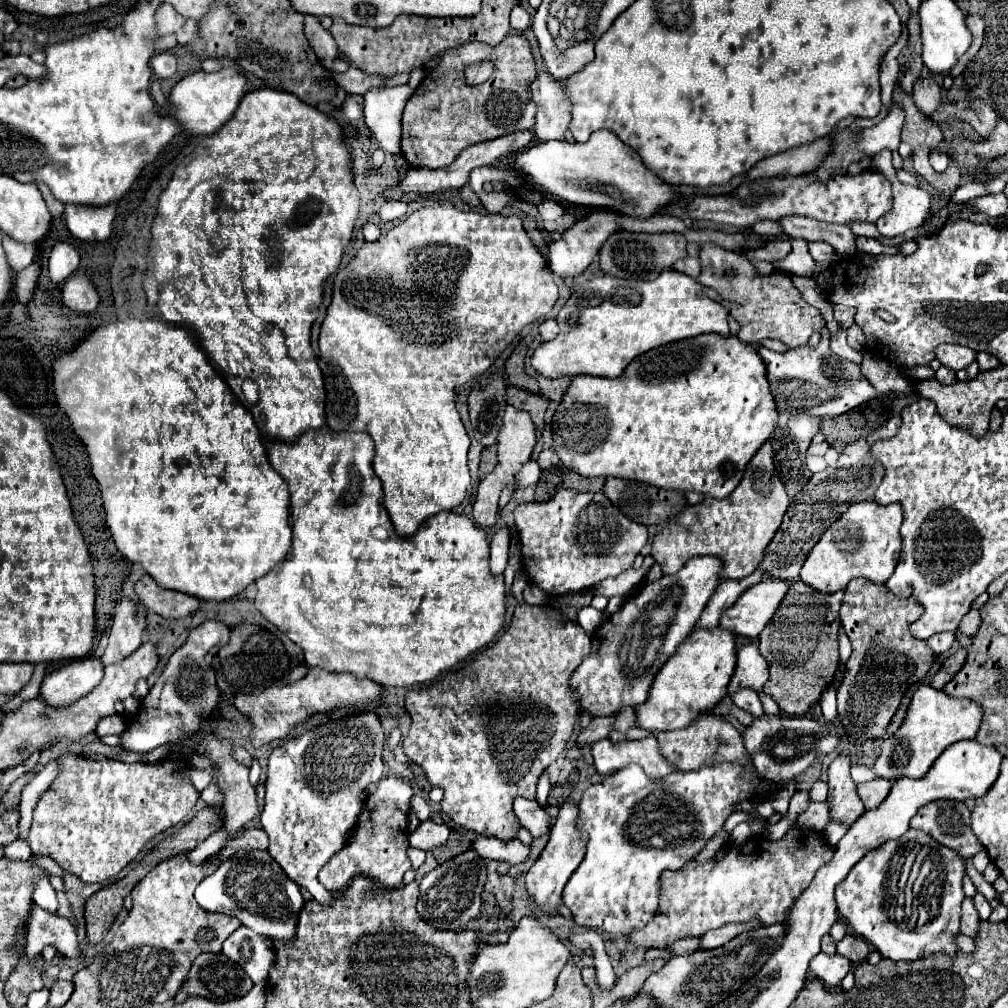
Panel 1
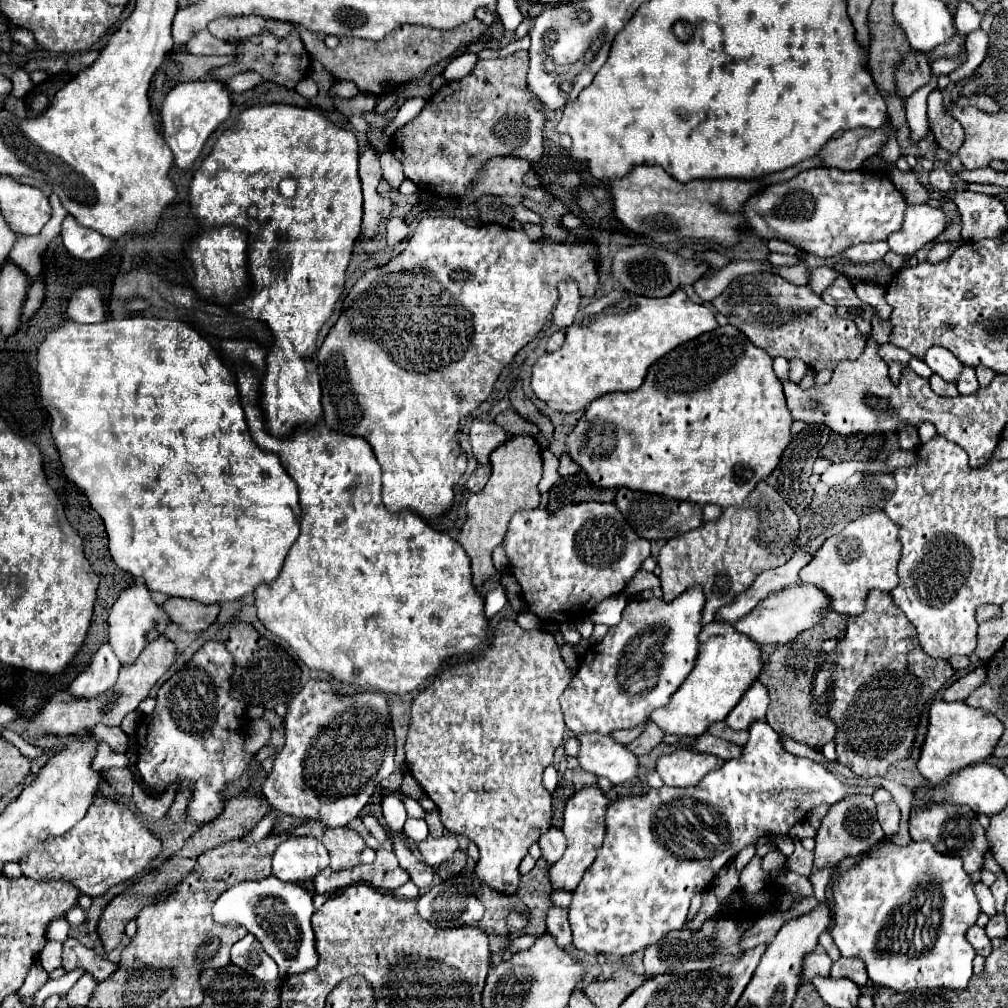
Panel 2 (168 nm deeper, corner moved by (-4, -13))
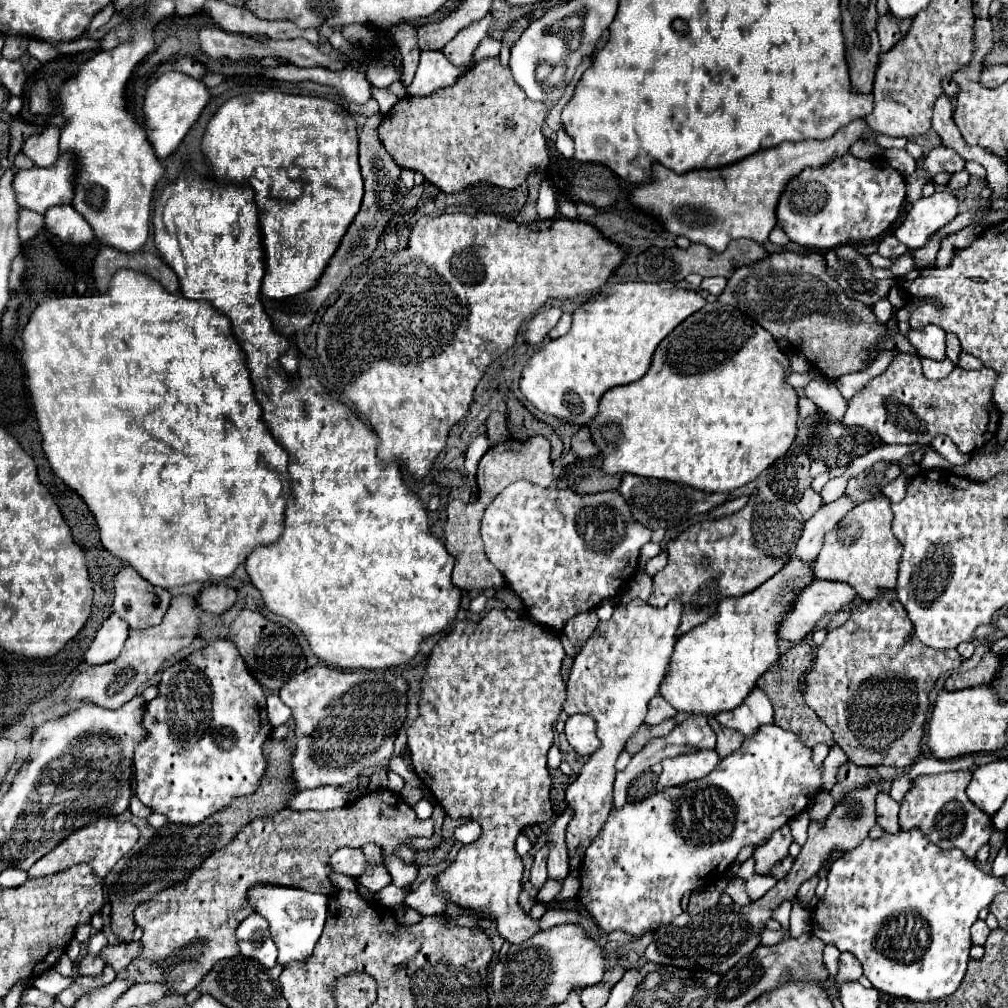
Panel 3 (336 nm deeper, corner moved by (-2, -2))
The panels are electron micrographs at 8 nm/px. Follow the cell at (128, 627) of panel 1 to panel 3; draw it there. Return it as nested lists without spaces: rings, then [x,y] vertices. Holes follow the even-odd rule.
[[[124,566],[114,580],[114,612],[118,612],[130,628],[156,626],[168,606],[170,592],[146,582],[132,566]]]

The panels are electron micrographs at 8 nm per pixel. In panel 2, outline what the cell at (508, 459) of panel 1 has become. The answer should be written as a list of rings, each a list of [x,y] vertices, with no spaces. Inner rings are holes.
[[[522,433],[520,437],[510,437],[490,455],[490,463],[492,463],[492,477],[480,493],[468,497],[466,523],[460,535],[456,537],[472,559],[472,575],[476,585],[480,585],[484,579],[496,573],[492,565],[492,551],[504,541],[504,533],[512,513],[520,509],[534,509],[540,505],[540,493],[536,485],[542,475],[542,457],[540,457],[540,445],[532,435]]]

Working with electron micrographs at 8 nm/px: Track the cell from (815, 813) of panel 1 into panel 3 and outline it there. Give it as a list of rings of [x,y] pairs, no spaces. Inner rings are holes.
[[[782,826],[782,830],[776,830],[772,834],[772,838],[766,844],[758,846],[752,854],[756,874],[770,874],[774,864],[778,864],[782,858],[788,856],[788,846],[790,844],[792,844],[790,828]]]

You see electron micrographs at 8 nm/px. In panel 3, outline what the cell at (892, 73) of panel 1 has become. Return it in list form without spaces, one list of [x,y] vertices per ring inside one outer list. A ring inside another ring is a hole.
[[[936,192],[930,198],[920,198],[910,212],[906,214],[906,220],[896,228],[894,236],[904,242],[910,250],[922,248],[928,238],[940,230],[944,224],[954,220],[958,214],[958,200],[952,192]]]

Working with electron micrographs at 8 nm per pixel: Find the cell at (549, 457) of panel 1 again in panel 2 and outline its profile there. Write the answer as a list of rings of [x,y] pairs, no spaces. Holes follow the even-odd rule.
[[[564,453],[564,455],[560,455],[560,467],[558,467],[558,473],[560,473],[560,477],[568,477],[568,475],[574,475],[574,473],[578,473],[580,469],[578,469],[578,465]]]

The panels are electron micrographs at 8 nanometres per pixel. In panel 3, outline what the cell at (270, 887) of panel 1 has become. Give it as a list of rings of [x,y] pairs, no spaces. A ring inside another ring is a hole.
[[[254,886],[250,892],[250,904],[256,908],[270,922],[272,938],[278,946],[278,962],[282,966],[294,960],[308,960],[326,922],[328,914],[328,896],[326,894],[312,894],[298,888],[282,888],[282,886]]]

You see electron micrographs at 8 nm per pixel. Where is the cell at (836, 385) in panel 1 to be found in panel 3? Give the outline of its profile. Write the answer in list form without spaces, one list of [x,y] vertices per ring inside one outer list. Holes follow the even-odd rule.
[[[896,354],[884,374],[870,380],[850,402],[844,426],[862,426],[878,434],[884,444],[930,444],[938,434],[948,436],[962,454],[972,454],[998,432],[998,410],[992,404],[992,386],[996,372],[990,368],[962,370],[954,368],[948,378],[928,380],[922,374],[920,358],[912,354]]]

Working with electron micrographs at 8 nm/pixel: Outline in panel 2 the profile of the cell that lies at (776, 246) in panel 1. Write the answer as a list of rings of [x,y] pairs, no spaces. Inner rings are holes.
[[[812,267],[808,269],[808,275],[810,275],[810,289],[814,289],[814,293],[824,293],[828,289],[828,285],[836,279],[838,271],[836,269],[830,269],[830,267]]]

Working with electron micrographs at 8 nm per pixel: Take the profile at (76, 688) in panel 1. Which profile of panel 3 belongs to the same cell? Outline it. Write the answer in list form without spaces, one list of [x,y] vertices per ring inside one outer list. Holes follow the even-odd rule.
[[[112,614],[98,630],[96,638],[92,640],[90,648],[86,650],[86,662],[90,666],[112,662],[120,650],[124,640],[128,638],[128,626],[124,618],[118,618],[118,614]]]

